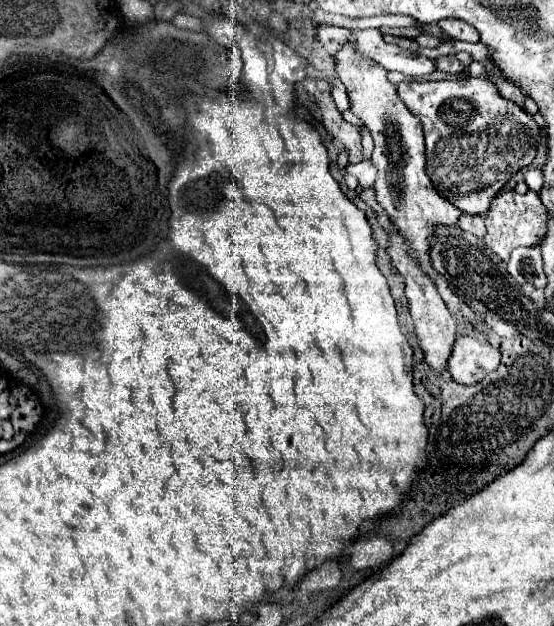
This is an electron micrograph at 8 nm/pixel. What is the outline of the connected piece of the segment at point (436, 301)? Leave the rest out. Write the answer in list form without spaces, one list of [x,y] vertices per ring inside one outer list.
[[[391,233],[389,239],[391,239],[389,255],[393,259],[393,265],[405,279],[405,297],[409,301],[409,313],[413,317],[413,329],[419,337],[419,349],[423,353],[423,361],[433,371],[443,373],[447,369],[447,359],[451,355],[451,347],[455,343],[455,329],[457,329],[455,319],[451,317],[447,305],[443,303],[443,299],[437,293],[437,287],[431,283],[431,279],[421,275],[419,267],[415,267],[415,263],[411,263],[411,257],[407,255],[407,247],[403,247],[403,239],[399,239],[397,233]]]

